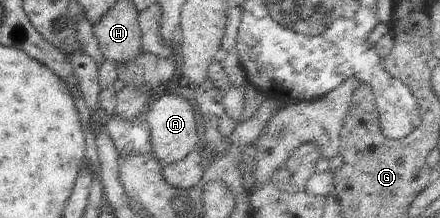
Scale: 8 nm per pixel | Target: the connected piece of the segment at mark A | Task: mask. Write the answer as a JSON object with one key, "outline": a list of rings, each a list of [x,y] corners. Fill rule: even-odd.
{"outline":[[[158,93],[148,103],[144,117],[150,125],[152,153],[161,165],[167,167],[178,164],[191,151],[201,148],[202,136],[198,129],[196,111],[183,94],[177,96]]]}

